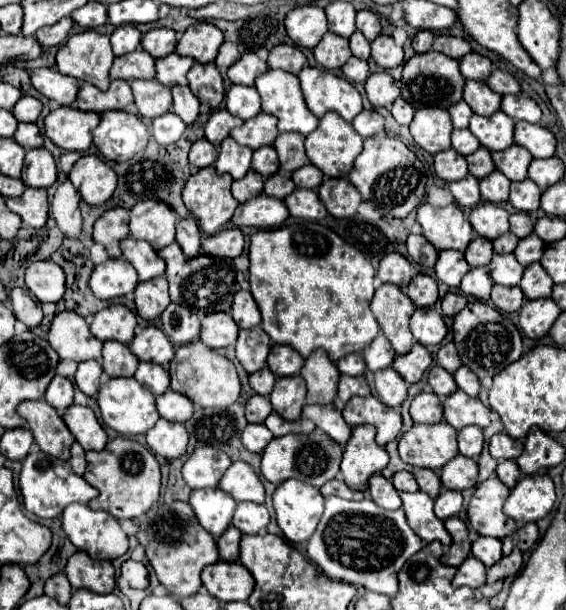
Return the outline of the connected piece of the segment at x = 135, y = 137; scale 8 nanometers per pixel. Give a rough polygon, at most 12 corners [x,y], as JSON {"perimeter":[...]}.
{"perimeter":[[100,115],[94,145],[104,159],[130,161],[146,149],[138,115]]}

